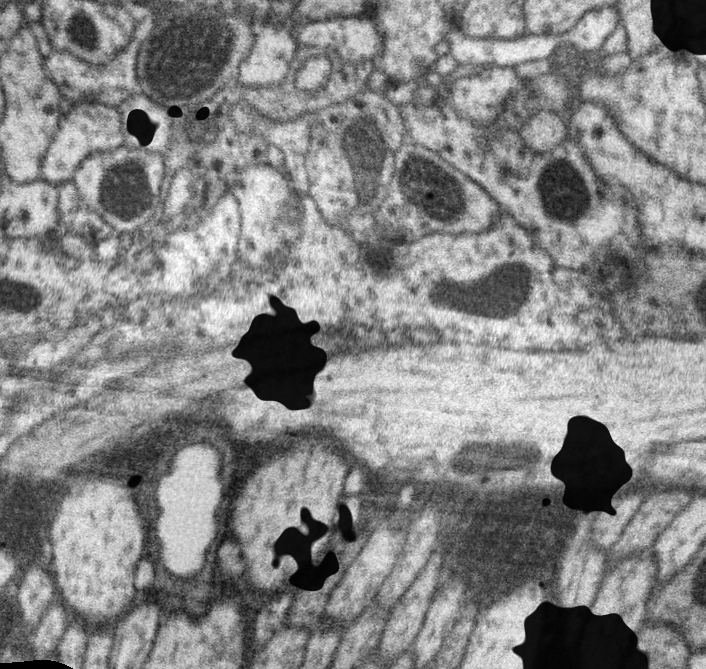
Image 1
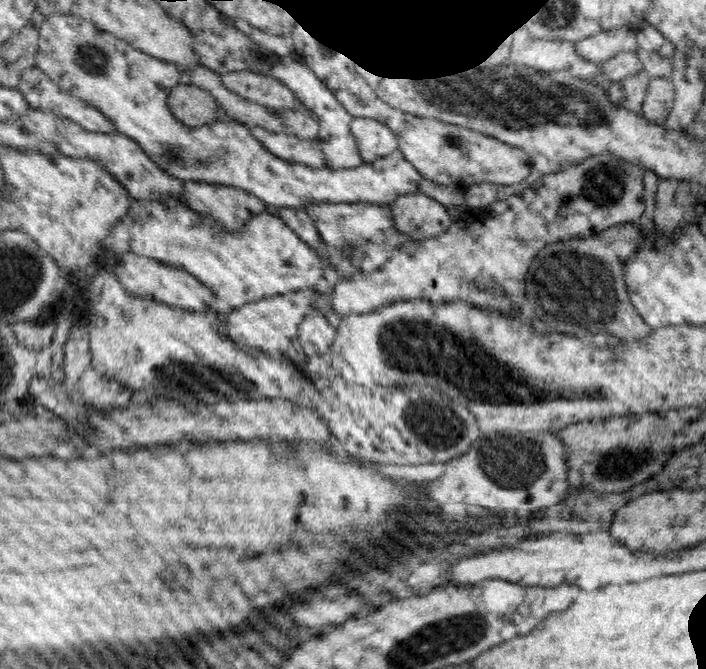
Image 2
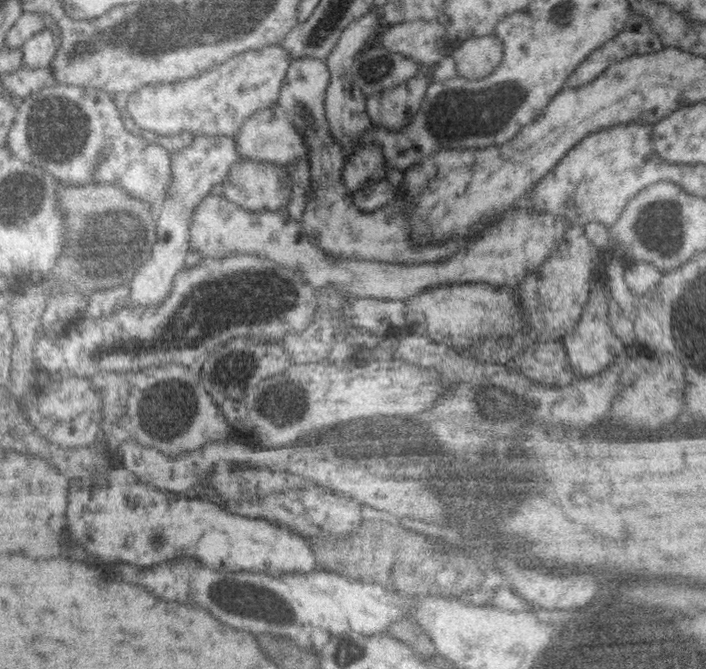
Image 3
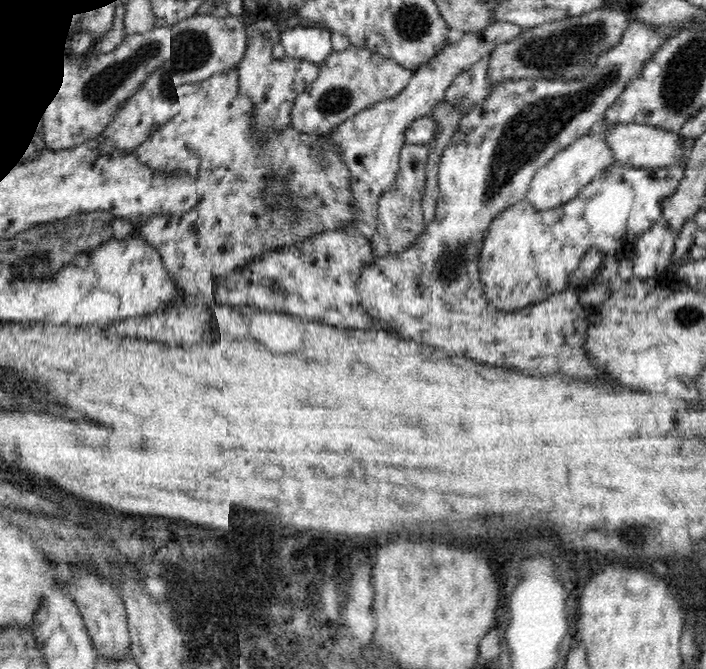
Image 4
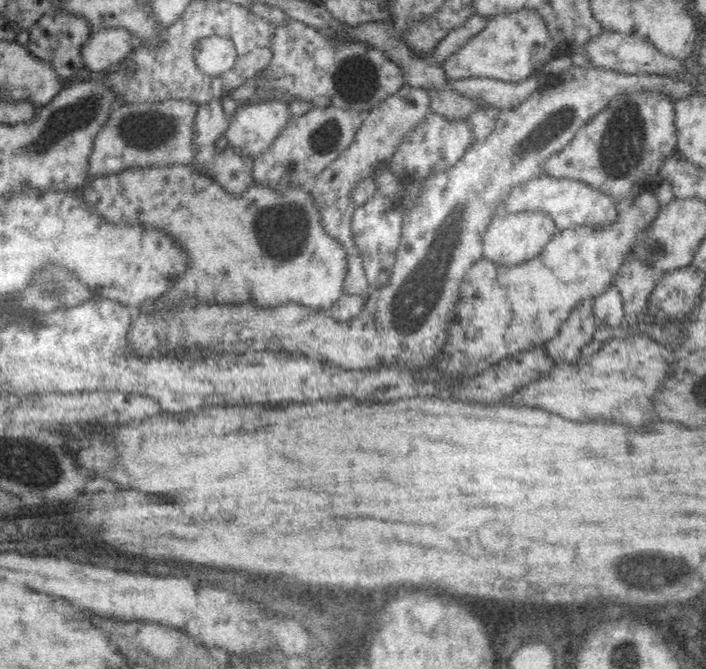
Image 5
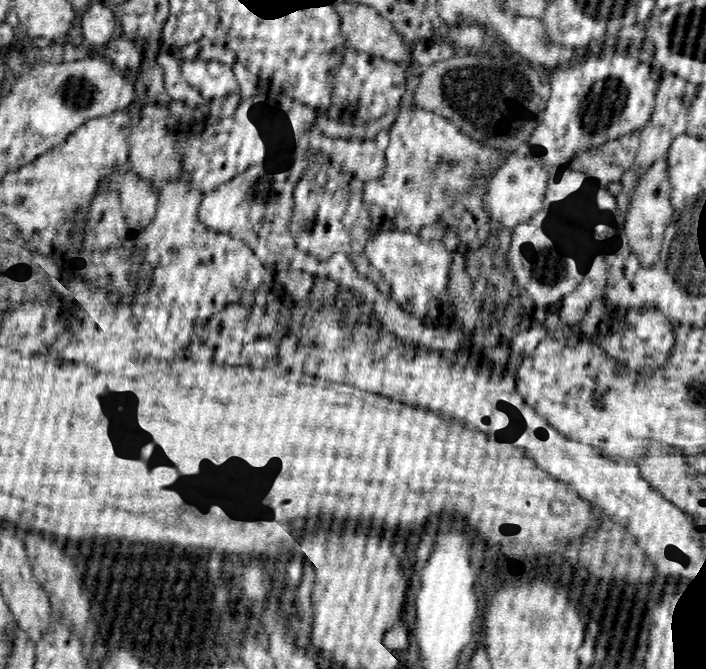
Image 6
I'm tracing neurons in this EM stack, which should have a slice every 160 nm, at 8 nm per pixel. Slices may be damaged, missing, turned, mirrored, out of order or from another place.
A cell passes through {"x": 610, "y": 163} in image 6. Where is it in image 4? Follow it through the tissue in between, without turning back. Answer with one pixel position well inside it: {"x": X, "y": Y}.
{"x": 702, "y": 121}

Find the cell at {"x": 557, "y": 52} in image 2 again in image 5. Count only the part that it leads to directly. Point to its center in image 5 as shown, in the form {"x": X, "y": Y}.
{"x": 107, "y": 49}

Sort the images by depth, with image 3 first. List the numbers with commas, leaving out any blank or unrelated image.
3, 2, 5, 4, 6, 1

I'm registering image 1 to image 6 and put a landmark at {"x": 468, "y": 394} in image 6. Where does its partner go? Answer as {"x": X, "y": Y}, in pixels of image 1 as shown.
{"x": 195, "y": 334}

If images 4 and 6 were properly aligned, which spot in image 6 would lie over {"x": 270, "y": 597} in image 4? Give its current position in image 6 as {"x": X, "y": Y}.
{"x": 213, "y": 642}

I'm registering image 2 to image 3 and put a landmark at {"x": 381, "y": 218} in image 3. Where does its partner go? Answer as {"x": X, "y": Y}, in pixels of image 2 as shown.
{"x": 300, "y": 246}

